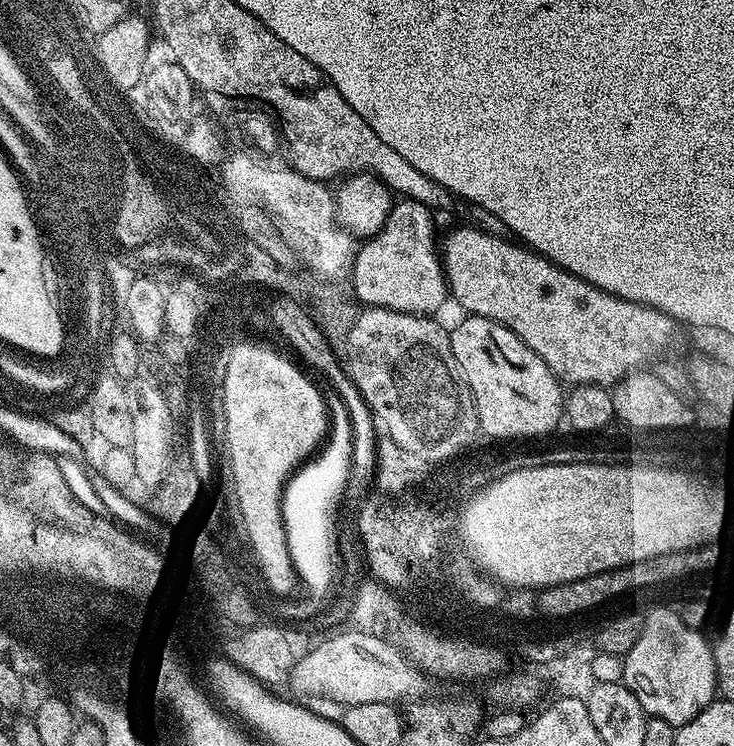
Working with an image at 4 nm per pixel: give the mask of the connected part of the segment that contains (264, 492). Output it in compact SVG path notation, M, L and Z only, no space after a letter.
M259 343L256 346L243 345L236 351L236 357L230 360L228 367L228 430L222 435L223 442L228 443L228 464L232 467L232 488L236 491L236 504L240 507L239 518L245 519L248 526L252 528L252 540L257 540L262 549L262 562L266 568L271 570L272 576L280 585L290 586L292 573L296 571L293 563L293 553L290 551L290 541L284 527L284 518L281 512L281 503L284 499L285 485L292 479L293 473L305 463L325 443L326 433L330 427L329 405L320 397L320 392L291 364L288 360L280 360L276 352L271 352L271 347Z

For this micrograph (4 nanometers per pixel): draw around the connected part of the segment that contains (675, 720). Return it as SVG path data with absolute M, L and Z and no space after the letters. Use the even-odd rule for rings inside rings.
M652 608L643 617L634 646L624 653L624 679L622 683L638 698L648 716L663 718L665 722L682 725L693 720L700 711L717 699L716 663L712 657L712 644L704 641L703 631L684 624L677 611Z

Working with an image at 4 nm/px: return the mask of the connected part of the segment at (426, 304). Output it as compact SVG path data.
M397 199L382 230L361 243L353 268L353 288L361 303L395 312L436 314L443 306L444 299L449 299L432 212L429 205L417 200Z

